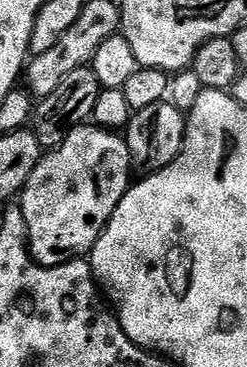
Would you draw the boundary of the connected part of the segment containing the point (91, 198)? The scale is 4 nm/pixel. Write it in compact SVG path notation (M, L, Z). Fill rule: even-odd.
M82 125L73 128L69 136L61 144L52 148L48 153L42 154L39 165L35 165L31 177L27 177L25 187L19 196L19 206L23 217L27 221L27 229L29 230L29 254L32 255L33 260L36 263L40 263L42 267L58 267L64 263L71 262L72 259L80 259L88 256L92 252L94 245L97 244L97 239L103 233L103 229L111 221L111 217L115 213L119 201L124 197L130 186L129 150L127 149L124 138L116 131L107 131L104 127L98 127L96 125Z

